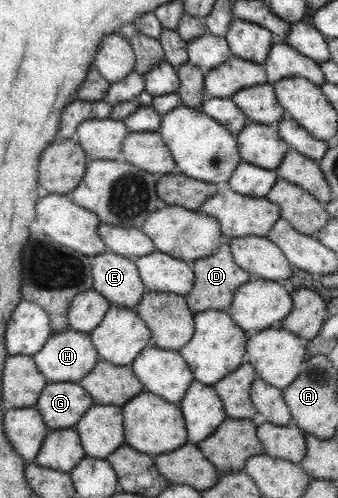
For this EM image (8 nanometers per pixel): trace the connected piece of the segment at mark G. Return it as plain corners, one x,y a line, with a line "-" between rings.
47,382
34,406
52,431
73,428
91,405
91,397
77,383

